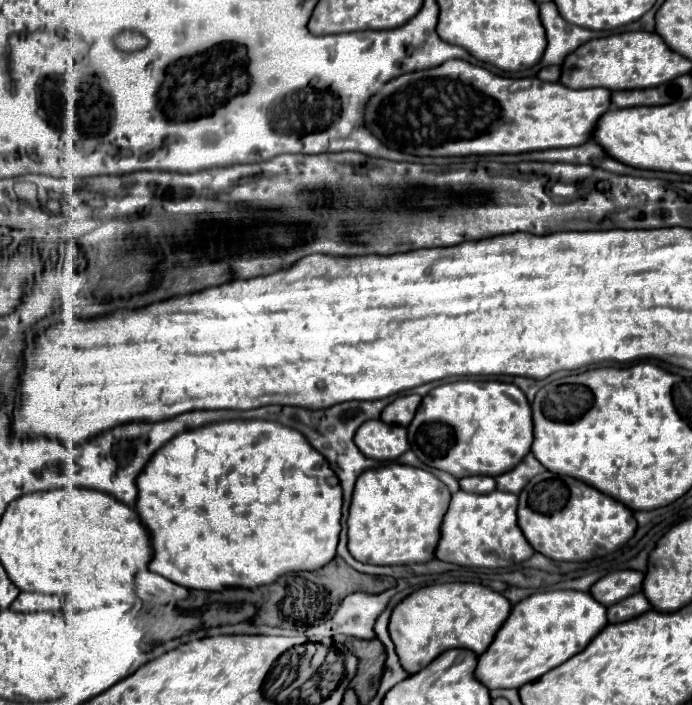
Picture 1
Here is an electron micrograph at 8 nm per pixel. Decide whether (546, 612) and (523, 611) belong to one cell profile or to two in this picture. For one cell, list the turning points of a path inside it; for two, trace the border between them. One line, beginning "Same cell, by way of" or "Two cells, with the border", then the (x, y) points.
Same cell, by way of (535, 613)

